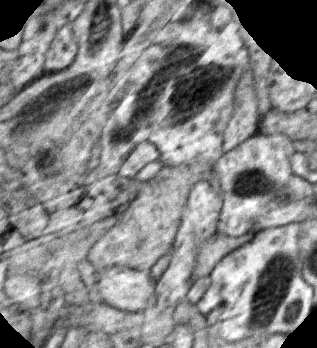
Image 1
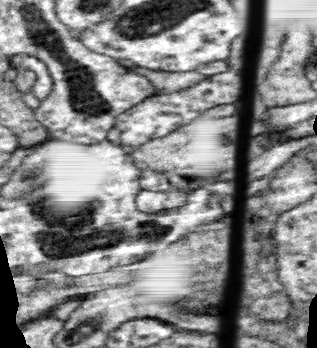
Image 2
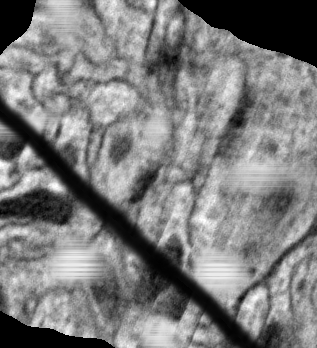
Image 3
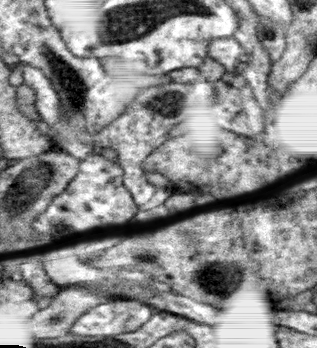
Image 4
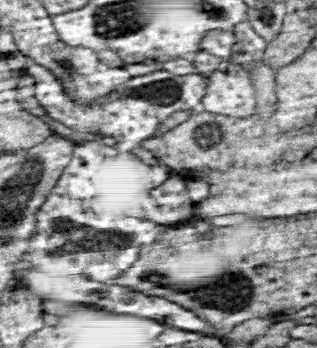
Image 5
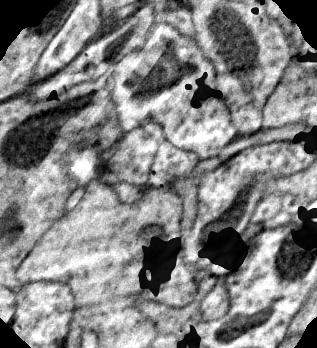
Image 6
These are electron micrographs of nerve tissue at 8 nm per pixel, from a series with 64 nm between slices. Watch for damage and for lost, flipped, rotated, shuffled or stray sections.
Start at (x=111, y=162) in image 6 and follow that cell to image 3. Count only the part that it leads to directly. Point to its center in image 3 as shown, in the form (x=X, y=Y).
(x=153, y=217)

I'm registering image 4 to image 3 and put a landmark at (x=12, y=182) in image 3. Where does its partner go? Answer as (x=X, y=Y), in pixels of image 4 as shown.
(x=80, y=54)

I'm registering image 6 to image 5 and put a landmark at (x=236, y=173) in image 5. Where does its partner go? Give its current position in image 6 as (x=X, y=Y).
(x=105, y=230)

